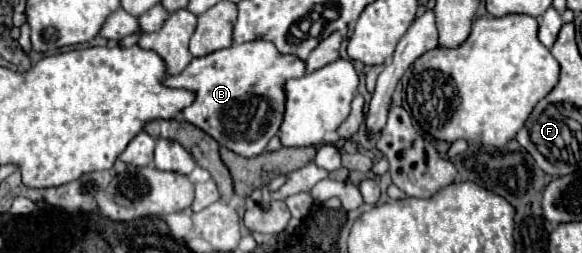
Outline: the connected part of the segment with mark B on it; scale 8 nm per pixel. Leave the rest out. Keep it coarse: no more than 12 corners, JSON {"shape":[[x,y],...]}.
{"shape":[[252,41],[162,83],[196,95],[186,121],[254,157],[304,61]]}

